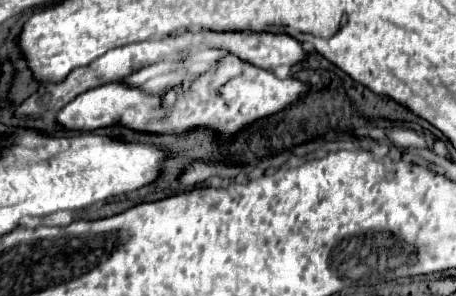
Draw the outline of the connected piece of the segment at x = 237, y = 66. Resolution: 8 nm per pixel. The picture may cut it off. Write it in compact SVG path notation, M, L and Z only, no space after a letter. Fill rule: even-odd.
M225 54L217 62L215 70L203 72L197 78L193 78L189 90L185 90L183 84L177 84L159 94L149 94L139 88L131 88L125 82L111 82L79 94L57 114L57 122L63 124L67 130L97 130L103 126L113 126L113 122L117 122L131 130L165 132L165 134L181 134L189 128L205 126L217 130L219 140L227 142L243 126L255 122L261 116L279 112L305 92L307 86L297 80L291 78L279 80L263 68L245 64L233 54ZM169 90L175 90L177 98L175 104L165 106L163 100Z

